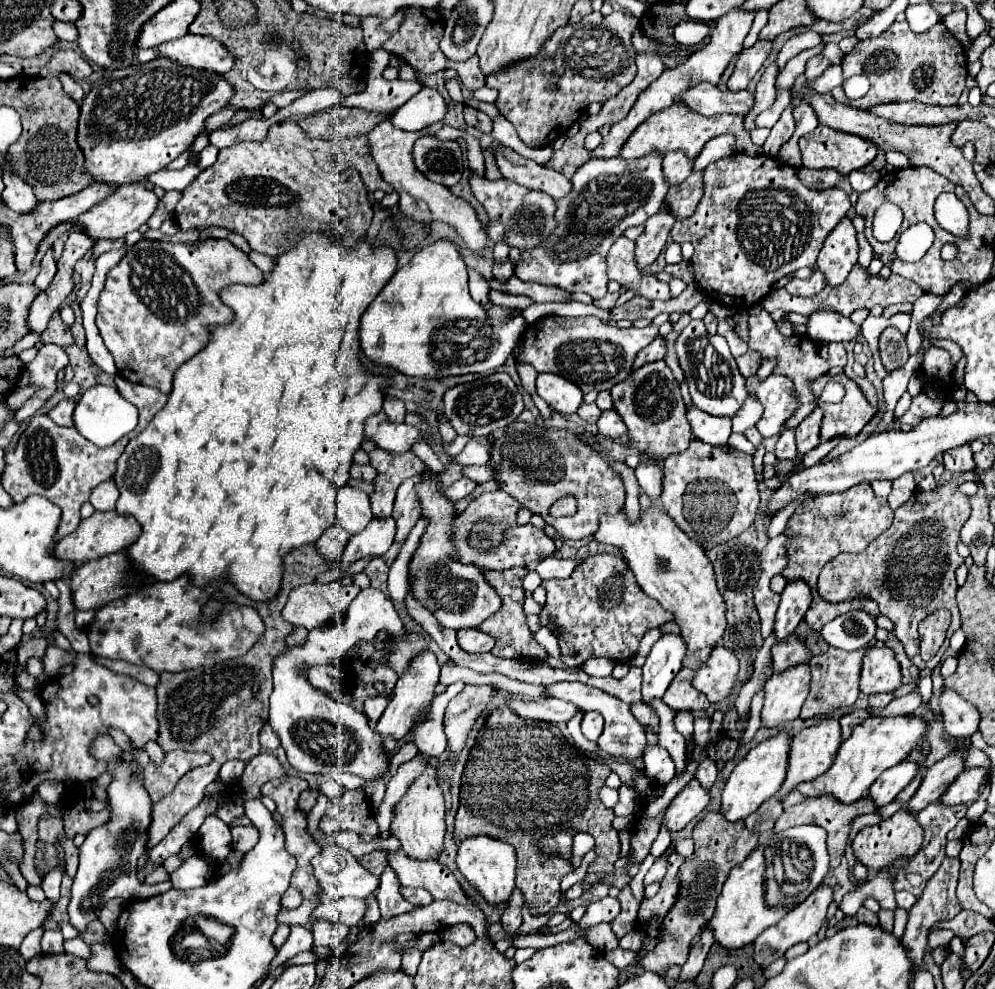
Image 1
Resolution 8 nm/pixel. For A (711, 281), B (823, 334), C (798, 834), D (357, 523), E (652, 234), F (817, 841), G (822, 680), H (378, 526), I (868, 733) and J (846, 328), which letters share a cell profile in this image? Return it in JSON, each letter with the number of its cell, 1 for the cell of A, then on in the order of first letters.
{"A":1,"B":2,"C":3,"D":4,"E":5,"F":3,"G":6,"H":7,"I":8,"J":2}

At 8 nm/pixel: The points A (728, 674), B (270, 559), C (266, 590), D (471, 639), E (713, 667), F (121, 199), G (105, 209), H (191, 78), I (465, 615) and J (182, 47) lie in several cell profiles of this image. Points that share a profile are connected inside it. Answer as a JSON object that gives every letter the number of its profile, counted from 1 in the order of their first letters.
{"A":1,"B":2,"C":2,"D":3,"E":1,"F":4,"G":4,"H":5,"I":6,"J":7}

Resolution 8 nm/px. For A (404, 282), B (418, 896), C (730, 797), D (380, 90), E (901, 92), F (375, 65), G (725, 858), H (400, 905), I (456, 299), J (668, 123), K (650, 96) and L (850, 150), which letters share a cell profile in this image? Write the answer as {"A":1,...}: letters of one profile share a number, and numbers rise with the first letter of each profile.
{"A":1,"B":2,"C":3,"D":4,"E":5,"F":4,"G":6,"H":7,"I":1,"J":8,"K":9,"L":10}

